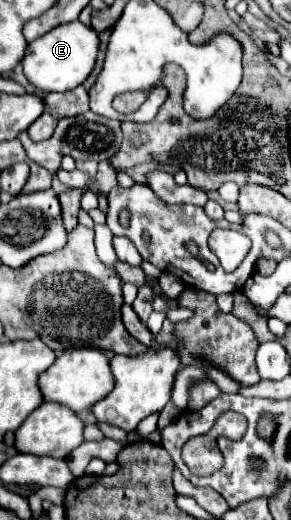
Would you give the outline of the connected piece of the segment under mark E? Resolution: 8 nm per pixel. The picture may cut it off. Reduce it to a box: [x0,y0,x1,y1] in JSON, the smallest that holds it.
[23,21,99,93]

